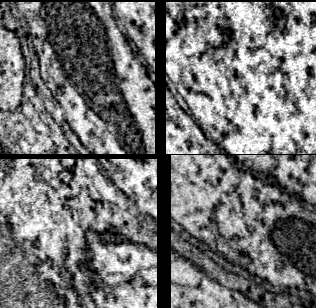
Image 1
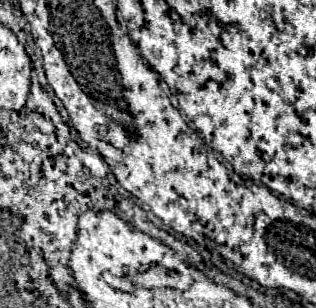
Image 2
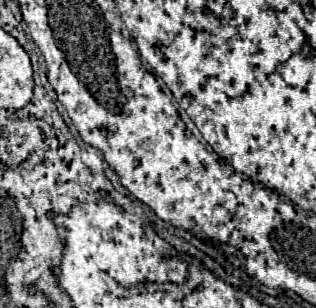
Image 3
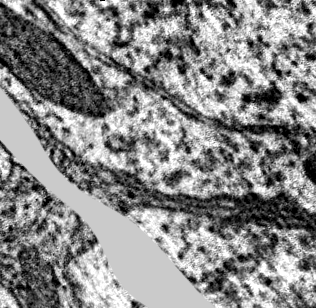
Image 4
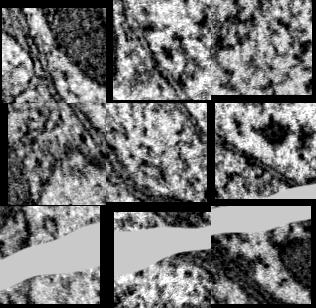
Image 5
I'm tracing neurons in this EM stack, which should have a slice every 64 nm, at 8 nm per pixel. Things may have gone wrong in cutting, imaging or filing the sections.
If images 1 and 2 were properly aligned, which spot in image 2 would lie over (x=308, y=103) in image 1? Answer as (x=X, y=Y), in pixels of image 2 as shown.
(x=300, y=101)

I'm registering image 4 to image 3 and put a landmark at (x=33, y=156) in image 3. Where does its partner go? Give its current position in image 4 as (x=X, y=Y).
(x=40, y=216)

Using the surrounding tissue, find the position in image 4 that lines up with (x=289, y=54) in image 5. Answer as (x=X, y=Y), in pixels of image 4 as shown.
(x=256, y=18)

